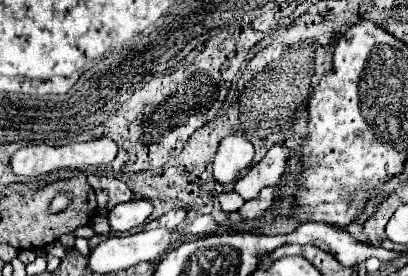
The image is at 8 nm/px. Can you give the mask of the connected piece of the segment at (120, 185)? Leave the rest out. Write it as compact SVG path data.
M109 180L107 188L103 188L103 190L107 190L107 194L109 194L109 202L107 202L109 208L113 208L119 202L127 202L127 200L133 198L129 186L125 182L121 182L121 180Z

